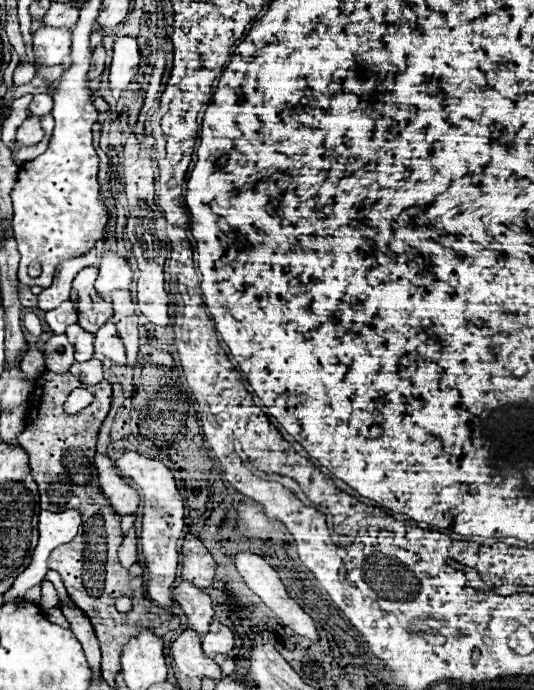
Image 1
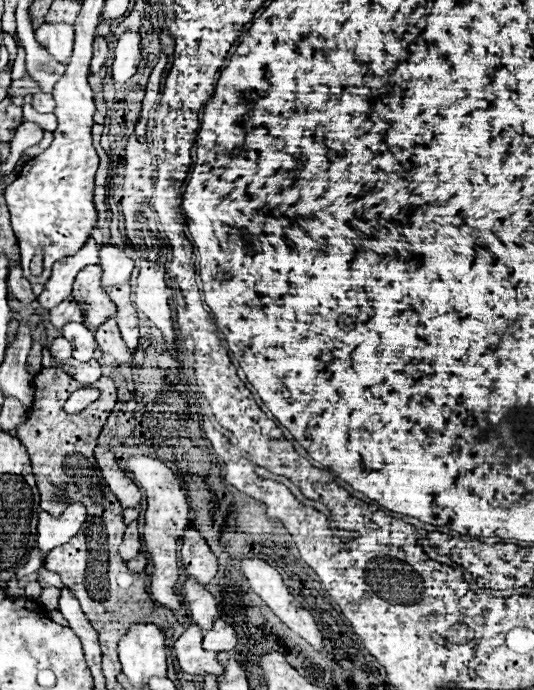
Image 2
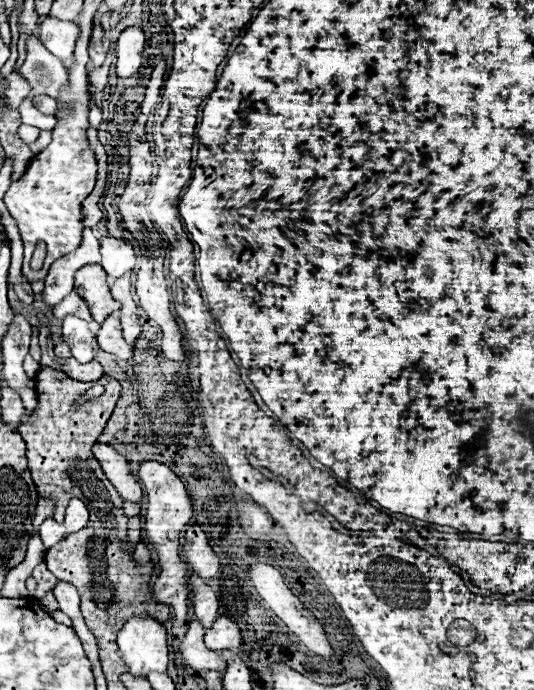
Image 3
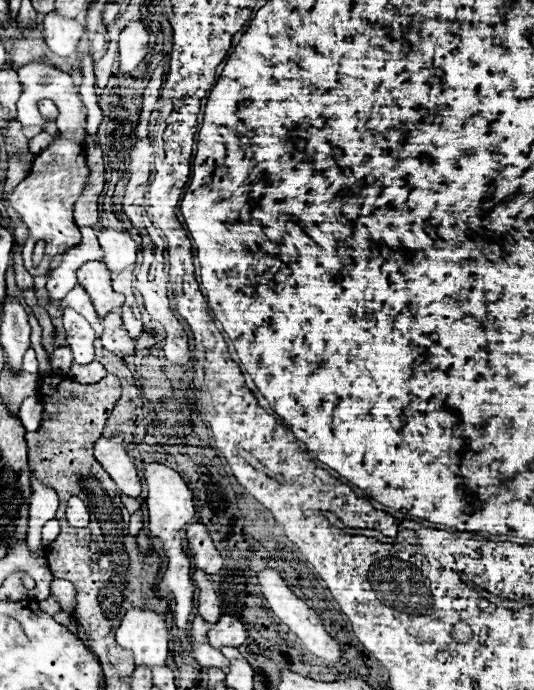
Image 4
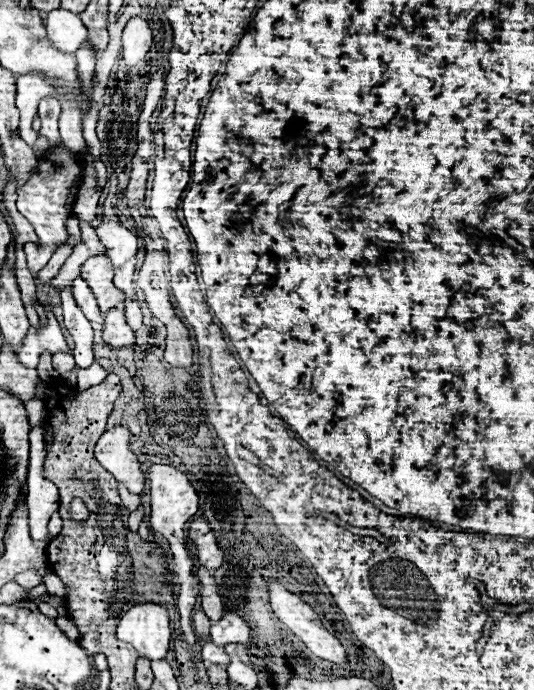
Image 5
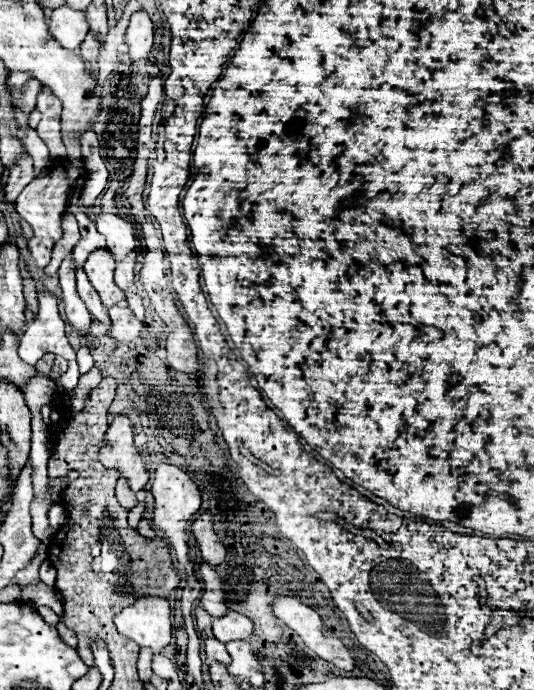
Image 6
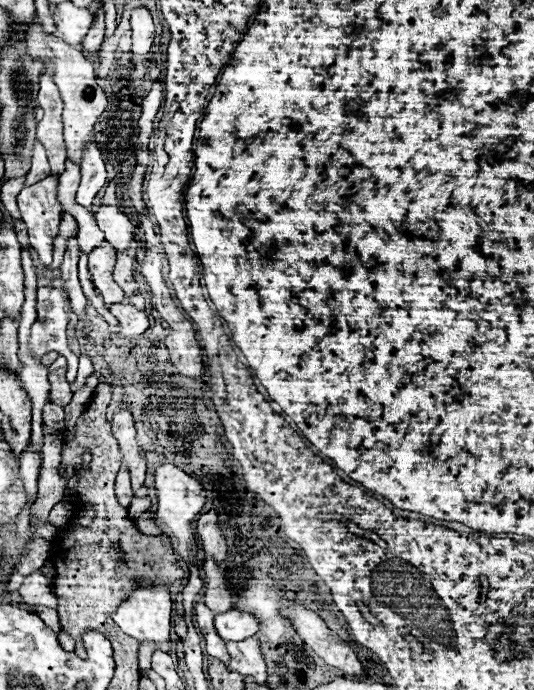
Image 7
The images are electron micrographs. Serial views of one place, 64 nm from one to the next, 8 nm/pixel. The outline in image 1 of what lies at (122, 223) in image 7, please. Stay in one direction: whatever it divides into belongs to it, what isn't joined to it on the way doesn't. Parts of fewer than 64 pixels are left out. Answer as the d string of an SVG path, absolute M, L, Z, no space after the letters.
M102 252L100 258L100 274L96 278L96 290L108 298L112 290L130 288L132 284L132 268L126 258L122 258L118 252Z

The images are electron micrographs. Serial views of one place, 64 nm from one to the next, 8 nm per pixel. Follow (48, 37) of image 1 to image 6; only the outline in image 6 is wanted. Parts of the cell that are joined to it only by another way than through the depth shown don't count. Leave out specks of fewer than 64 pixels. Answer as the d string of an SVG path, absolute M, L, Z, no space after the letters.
M66 4L52 10L48 26L50 26L50 34L56 36L58 42L68 50L80 48L80 44L84 42L88 30L90 30L84 12L72 10Z

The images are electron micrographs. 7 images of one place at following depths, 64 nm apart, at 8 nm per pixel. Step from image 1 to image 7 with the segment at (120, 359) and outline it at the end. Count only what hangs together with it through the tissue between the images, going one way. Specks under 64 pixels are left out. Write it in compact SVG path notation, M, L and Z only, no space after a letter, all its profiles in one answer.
M124 300L118 304L110 306L110 312L120 320L120 336L122 338L136 338L140 334L144 334L150 326L148 316L144 310L138 310L132 302Z

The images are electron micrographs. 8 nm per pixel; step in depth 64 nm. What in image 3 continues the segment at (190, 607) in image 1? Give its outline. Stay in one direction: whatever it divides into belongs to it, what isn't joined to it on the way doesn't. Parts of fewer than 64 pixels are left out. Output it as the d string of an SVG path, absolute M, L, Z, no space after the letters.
M192 574L190 580L190 604L194 608L194 618L198 618L204 628L212 628L212 624L218 618L218 598L214 594L214 590L198 576Z

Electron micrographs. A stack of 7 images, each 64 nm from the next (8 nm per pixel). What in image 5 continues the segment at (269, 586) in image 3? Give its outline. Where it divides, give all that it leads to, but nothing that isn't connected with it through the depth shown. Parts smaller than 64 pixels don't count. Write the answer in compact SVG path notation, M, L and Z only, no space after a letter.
M270 582L270 604L274 614L308 646L314 656L338 666L346 664L344 646L322 626L320 616L296 594L284 590L278 582Z

